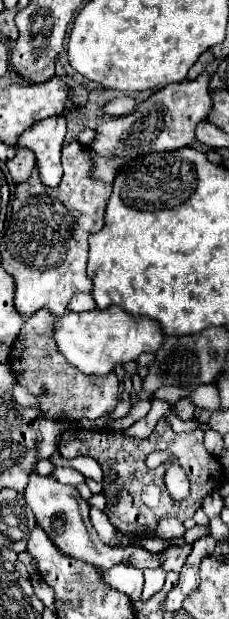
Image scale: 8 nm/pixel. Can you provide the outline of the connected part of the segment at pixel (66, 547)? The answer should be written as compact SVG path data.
M33 473L29 477L29 483L25 487L25 501L31 507L37 525L47 533L47 537L53 541L53 545L67 557L73 559L81 559L87 561L99 569L111 569L117 563L131 563L137 569L163 569L163 571L181 571L185 559L191 553L191 545L183 543L183 545L171 545L161 553L149 553L141 547L123 547L123 549L111 549L107 545L103 545L89 521L89 503L85 499L79 497L77 489L71 485L63 485L59 481L55 481L49 475L39 475Z

